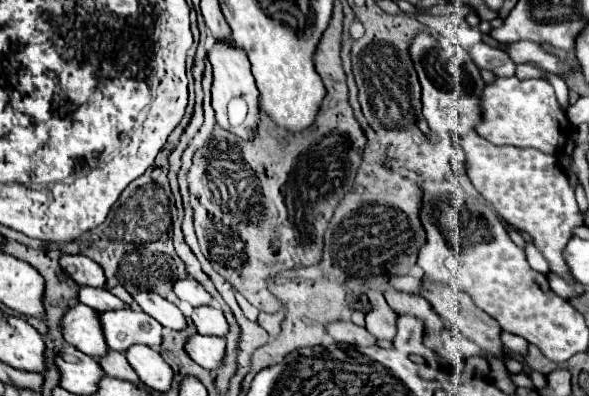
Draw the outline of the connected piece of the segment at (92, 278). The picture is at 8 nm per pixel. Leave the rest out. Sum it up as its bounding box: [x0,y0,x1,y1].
[59,255,105,287]

